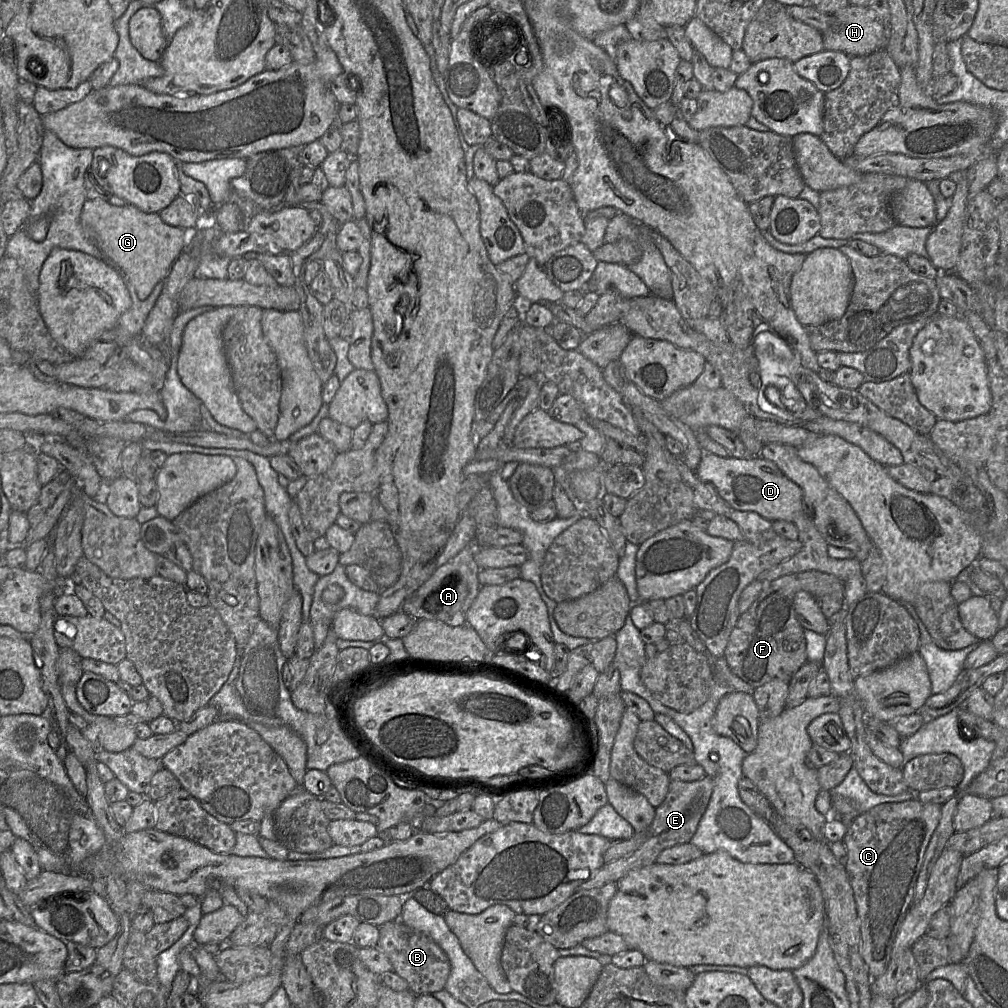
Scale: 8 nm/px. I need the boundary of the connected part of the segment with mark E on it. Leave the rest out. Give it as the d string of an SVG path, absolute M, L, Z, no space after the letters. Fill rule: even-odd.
M706 775L702 779L690 782L671 780L664 801L655 808L655 816L648 828L647 840L633 853L605 863L580 885L580 889L600 887L611 881L617 882L631 870L655 863L657 856L665 848L690 842L708 806L713 788L713 780Z

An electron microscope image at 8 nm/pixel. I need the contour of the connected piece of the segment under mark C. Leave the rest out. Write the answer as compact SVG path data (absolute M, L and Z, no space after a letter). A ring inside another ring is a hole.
M913 798L910 800L902 801L902 802L896 802L896 803L889 802L889 803L883 803L883 804L877 805L869 809L868 811L859 814L851 822L848 823L847 831L843 838L843 843L847 851L847 862L844 866L847 871L851 886L854 891L854 899L856 901L857 914L859 917L860 934L861 934L860 952L861 952L861 956L863 960L865 961L868 967L869 973L872 978L877 978L878 976L880 976L885 971L887 964L889 963L891 959L893 944L894 944L896 935L898 933L900 925L903 922L908 910L912 906L913 898L915 895L915 886L917 883L917 878L919 876L919 873L921 871L921 868L924 862L925 853L928 848L928 844L939 823L940 817L941 817L941 805L940 804L925 803L925 802L920 801L917 798Z

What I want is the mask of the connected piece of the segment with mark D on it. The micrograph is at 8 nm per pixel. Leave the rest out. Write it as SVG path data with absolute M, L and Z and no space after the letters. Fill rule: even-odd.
M704 452L695 473L703 482L711 483L735 510L755 512L769 521L787 522L793 522L796 516L805 512L801 488L767 459L740 459L733 456L723 458Z

